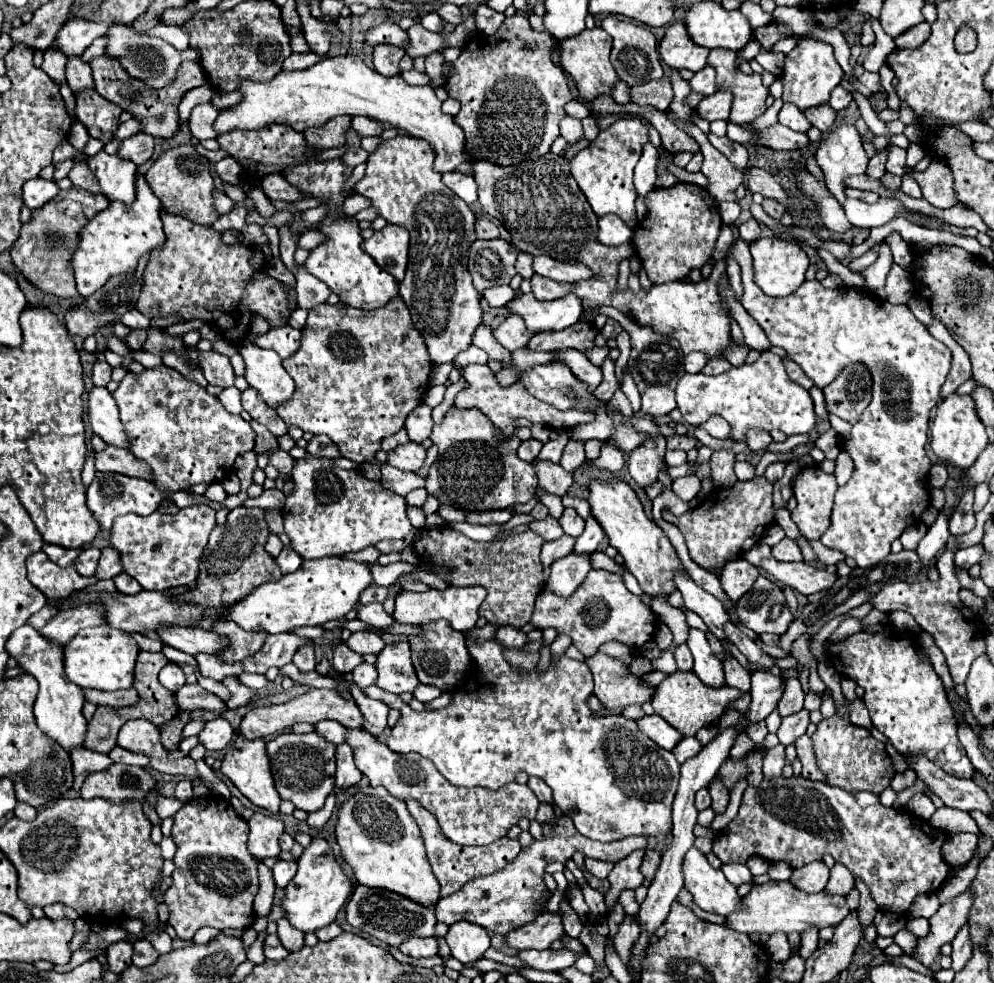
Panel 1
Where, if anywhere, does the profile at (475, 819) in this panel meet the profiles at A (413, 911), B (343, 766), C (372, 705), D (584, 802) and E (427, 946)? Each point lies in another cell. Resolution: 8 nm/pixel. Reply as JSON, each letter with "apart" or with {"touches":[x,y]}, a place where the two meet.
{"A":"apart","B":{"touches":[354,758]},"C":{"touches":[369,733]},"D":{"touches":[442,774]},"E":"apart"}

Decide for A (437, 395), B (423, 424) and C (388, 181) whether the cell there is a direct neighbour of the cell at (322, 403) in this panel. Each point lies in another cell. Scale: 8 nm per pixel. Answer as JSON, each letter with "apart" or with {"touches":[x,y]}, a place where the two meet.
{"A":{"touches":[424,394]},"B":{"touches":[408,414]},"C":{"touches":[417,329]}}

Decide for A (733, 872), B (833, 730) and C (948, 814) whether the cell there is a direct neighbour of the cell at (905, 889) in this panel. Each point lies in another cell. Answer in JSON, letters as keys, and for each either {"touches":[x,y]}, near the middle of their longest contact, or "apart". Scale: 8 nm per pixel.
{"A":{"touches":[735,862]},"B":{"touches":[851,791]},"C":{"touches":[936,828]}}

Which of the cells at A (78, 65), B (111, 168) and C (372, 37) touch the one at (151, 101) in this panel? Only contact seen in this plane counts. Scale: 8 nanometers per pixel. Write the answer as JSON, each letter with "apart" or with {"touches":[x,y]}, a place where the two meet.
{"A":{"touches":[92,75]},"B":"apart","C":"apart"}

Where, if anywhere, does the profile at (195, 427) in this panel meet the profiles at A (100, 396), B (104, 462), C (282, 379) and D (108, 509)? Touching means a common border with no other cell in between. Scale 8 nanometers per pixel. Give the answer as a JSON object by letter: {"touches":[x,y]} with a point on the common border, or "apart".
{"A":{"touches":[120,419]},"B":{"touches":[144,461]},"C":"apart","D":{"touches":[160,489]}}

